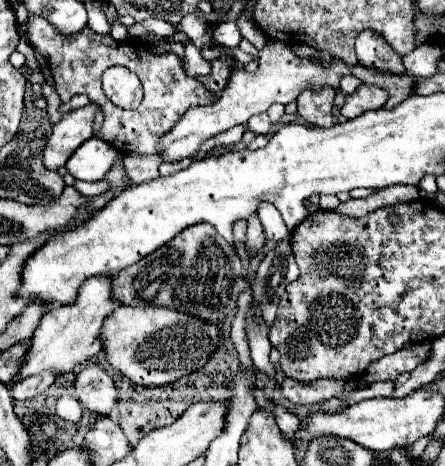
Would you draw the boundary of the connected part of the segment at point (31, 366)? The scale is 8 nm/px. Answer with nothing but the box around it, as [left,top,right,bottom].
[17,276,121,380]

